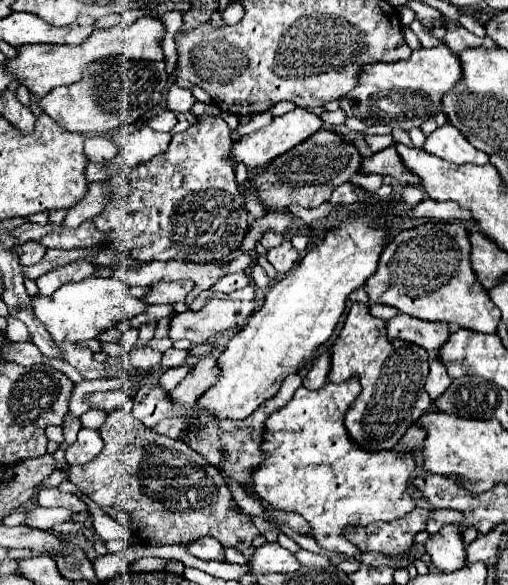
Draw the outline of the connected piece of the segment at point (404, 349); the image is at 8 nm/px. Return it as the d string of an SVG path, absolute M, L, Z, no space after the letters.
M352 305L342 331L332 345L328 373L330 383L358 377L362 391L348 407L344 425L356 445L372 451L394 449L406 429L430 407L430 397L424 389L424 379L430 367L428 353L406 341L388 341L382 333L384 327L386 323L372 317L368 307Z

